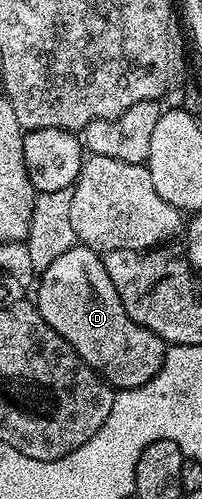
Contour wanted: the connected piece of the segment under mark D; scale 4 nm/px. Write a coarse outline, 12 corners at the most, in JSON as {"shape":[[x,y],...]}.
{"shape":[[74,246],[39,276],[49,325],[114,389],[157,375],[166,343]]}

